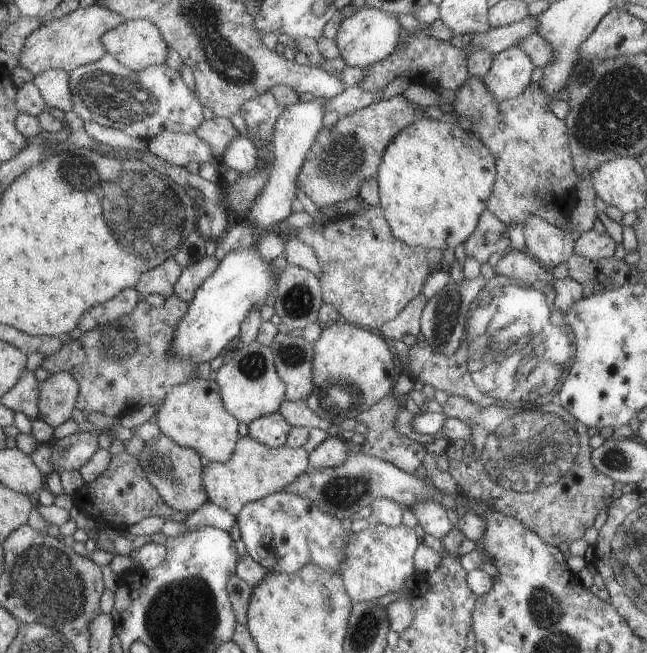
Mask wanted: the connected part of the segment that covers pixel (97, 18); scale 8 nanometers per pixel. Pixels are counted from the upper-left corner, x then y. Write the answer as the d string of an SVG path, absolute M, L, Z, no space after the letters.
M95 3L85 8L79 7L75 12L62 18L50 18L43 21L42 26L38 26L28 36L22 52L16 58L20 66L34 76L50 69L72 72L74 68L102 58L106 53L106 48L100 38L126 21L127 18L121 14L116 14L100 4Z

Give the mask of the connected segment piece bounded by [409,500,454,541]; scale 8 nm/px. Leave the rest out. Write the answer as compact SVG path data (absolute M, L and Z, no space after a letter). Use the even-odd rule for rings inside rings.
M434 500L416 502L409 508L426 535L432 535L442 541L454 527L448 516L448 509Z

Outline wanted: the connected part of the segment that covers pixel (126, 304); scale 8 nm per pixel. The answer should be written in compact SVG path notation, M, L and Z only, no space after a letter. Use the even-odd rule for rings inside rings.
M125 288L118 295L106 300L104 304L88 308L83 316L80 316L78 328L83 332L96 327L104 327L108 323L113 323L121 316L132 312L139 302L138 291L135 288Z

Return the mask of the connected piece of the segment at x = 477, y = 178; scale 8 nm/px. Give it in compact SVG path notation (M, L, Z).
M427 117L420 118L414 124L403 128L385 148L384 156L379 164L377 181L379 186L380 205L386 213L388 224L391 225L392 232L396 238L404 241L414 248L436 248L436 250L446 250L446 248L456 248L461 242L470 238L472 232L479 224L479 216L487 210L488 198L494 190L494 178L498 178L498 170L494 170L494 156L491 149L483 143L474 132L469 129L459 127L456 123L442 123Z

